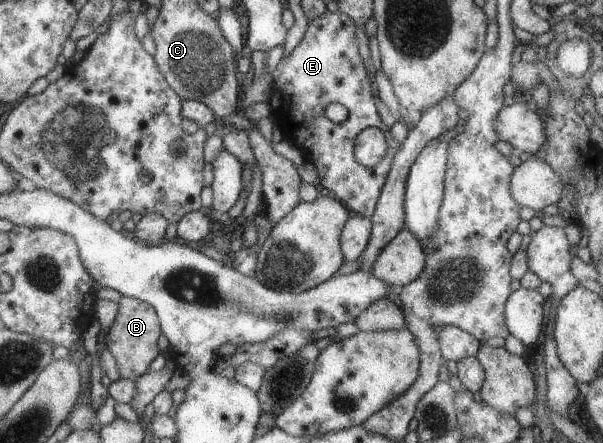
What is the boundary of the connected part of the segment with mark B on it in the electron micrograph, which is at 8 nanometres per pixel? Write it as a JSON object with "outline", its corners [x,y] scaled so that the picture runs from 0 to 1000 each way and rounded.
{"outline":[[[201,668],[196,679],[194,713],[177,754],[177,790],[184,797],[197,853],[224,858],[247,837],[247,817],[260,804],[260,763],[267,754],[260,707],[235,677]]]}

